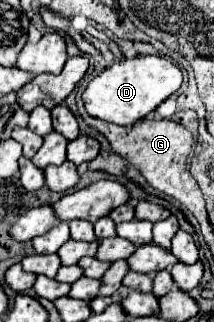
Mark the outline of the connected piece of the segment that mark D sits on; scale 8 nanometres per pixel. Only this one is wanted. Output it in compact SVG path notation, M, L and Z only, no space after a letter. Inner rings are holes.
M139 55L135 59L123 59L121 63L115 63L97 75L83 91L83 103L91 117L127 127L139 119L145 119L169 95L173 95L181 87L181 79L181 69L171 59Z

